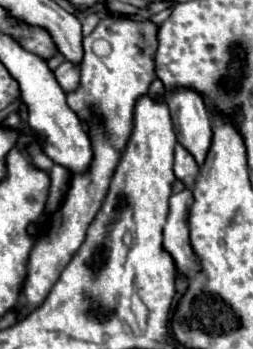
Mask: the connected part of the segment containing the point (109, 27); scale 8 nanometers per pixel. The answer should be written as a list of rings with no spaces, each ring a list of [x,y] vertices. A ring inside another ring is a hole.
[[[107,16],[97,24],[97,28],[89,36],[83,38],[81,82],[75,92],[67,94],[67,104],[79,116],[81,122],[89,124],[93,160],[89,164],[89,170],[75,174],[71,178],[69,192],[61,208],[51,216],[45,238],[41,236],[35,248],[31,250],[29,264],[27,264],[27,280],[23,284],[25,308],[21,312],[21,318],[25,318],[31,310],[35,310],[45,300],[53,284],[59,280],[59,274],[65,270],[67,262],[71,262],[73,254],[85,240],[87,226],[91,224],[97,210],[101,208],[113,170],[129,140],[129,134],[133,128],[135,100],[143,96],[149,90],[151,82],[155,80],[155,52],[157,52],[157,26],[151,22],[131,22],[131,20],[121,20],[119,16]],[[99,40],[105,40],[111,46],[107,54],[95,52],[95,44]],[[91,106],[99,106],[99,110],[103,110],[103,118],[107,118],[107,126],[103,126],[103,130],[107,130],[107,134],[91,126],[91,116],[89,116]]]

